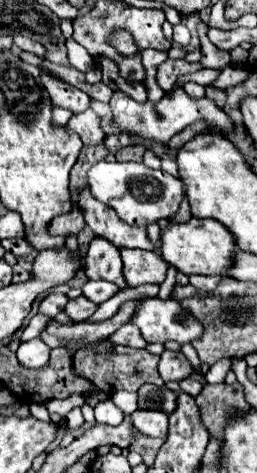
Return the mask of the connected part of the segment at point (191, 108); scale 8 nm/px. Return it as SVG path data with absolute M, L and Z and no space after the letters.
M172 89L172 95L164 95L164 99L158 103L158 105L152 105L150 101L146 103L136 103L132 97L128 97L126 93L122 91L114 91L114 99L110 101L110 107L114 111L114 119L116 123L128 131L130 135L138 135L138 137L144 137L148 141L156 141L156 143L162 143L166 145L172 135L176 135L178 131L182 131L184 127L188 127L190 123L194 121L208 121L212 125L212 129L220 129L224 135L230 133L234 127L232 127L232 121L228 119L228 115L216 107L214 101L210 99L190 99L186 95L184 89Z

